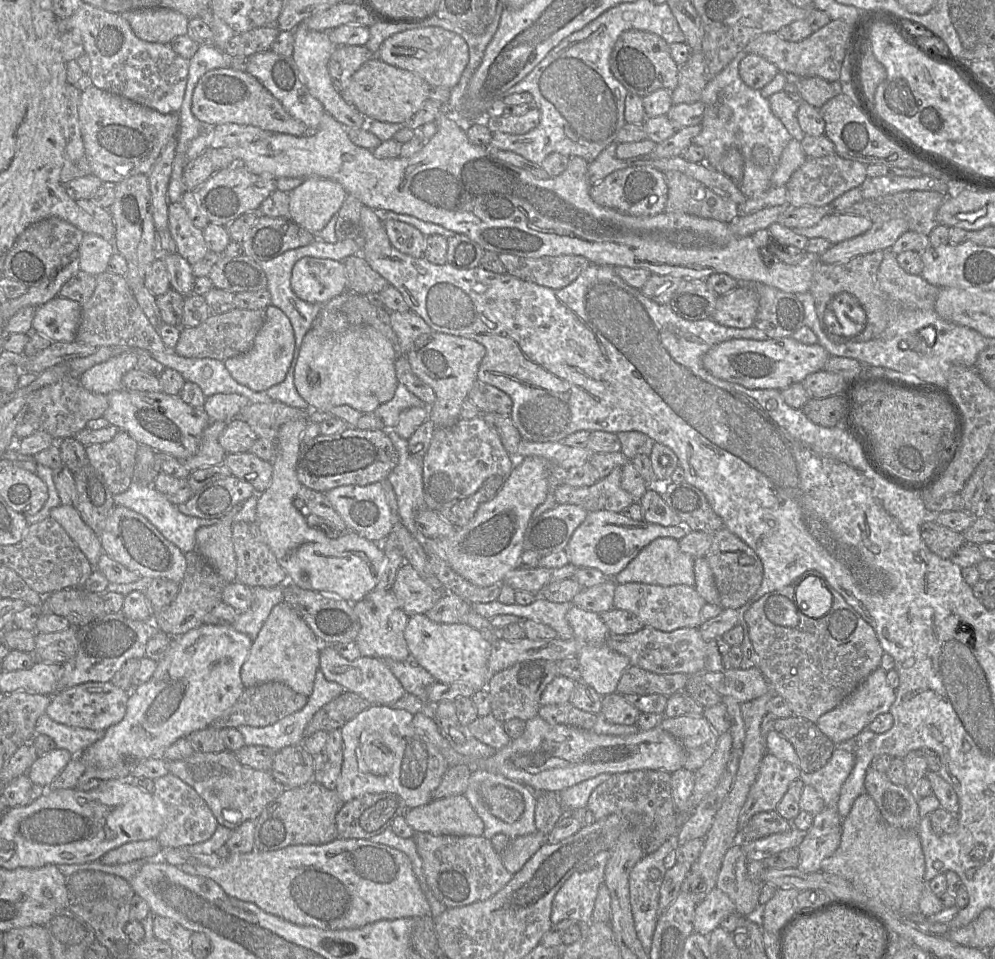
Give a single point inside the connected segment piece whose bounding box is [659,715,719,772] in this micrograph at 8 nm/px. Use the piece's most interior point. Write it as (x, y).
(696, 735)

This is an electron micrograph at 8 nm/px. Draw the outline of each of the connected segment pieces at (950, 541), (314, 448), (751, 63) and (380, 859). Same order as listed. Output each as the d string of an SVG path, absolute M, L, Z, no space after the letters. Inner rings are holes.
M933 516L922 522L920 535L928 549L943 559L949 559L957 549L966 544L962 533L938 524Z
M346 427L336 434L320 434L302 444L296 466L299 482L302 486L323 493L344 485L366 486L382 482L399 461L387 431Z
M747 54L740 61L738 71L742 81L756 90L770 83L779 72L773 63L756 54Z
M336 838L329 843L321 845L290 845L285 848L263 852L253 850L250 853L228 854L224 851L224 858L218 867L208 867L203 865L183 864L180 869L189 875L203 876L214 880L227 895L236 899L256 904L265 912L276 915L288 922L302 926L314 926L325 930L343 930L357 929L367 924L371 924L380 920L394 920L400 918L415 918L430 915L430 905L423 893L419 881L415 876L412 864L407 855L390 846L379 844L370 839L342 839Z

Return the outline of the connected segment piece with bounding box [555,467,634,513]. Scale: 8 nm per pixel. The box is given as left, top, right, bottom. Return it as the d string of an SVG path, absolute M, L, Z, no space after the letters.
M615 467L609 475L589 487L561 484L555 490L558 505L573 504L587 512L607 510L621 513L634 498L621 487L622 467Z

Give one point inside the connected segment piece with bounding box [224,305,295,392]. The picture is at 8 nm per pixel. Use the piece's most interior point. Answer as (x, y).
(266, 364)

